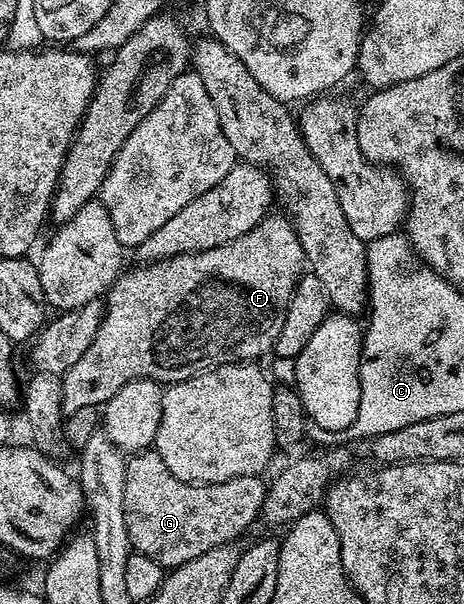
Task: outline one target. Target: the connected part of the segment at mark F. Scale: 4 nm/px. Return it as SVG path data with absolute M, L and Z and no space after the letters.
M268 214L249 234L241 234L241 238L233 238L233 242L135 267L139 268L128 267L119 273L111 291L106 293L103 321L93 342L89 342L85 354L61 377L64 413L81 410L81 406L99 408L107 404L125 382L188 380L218 364L258 361L258 356L274 349L277 334L281 334L281 326L285 326L291 294L305 272L305 257L290 219L283 214Z

